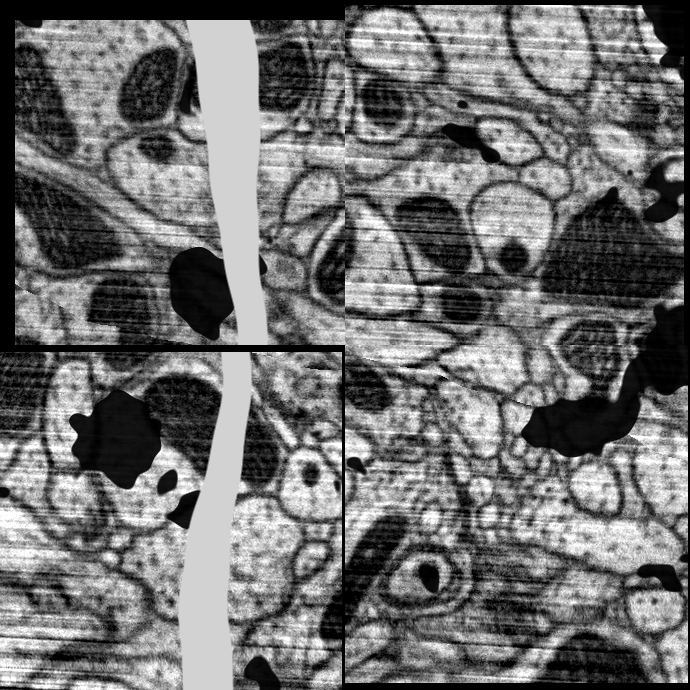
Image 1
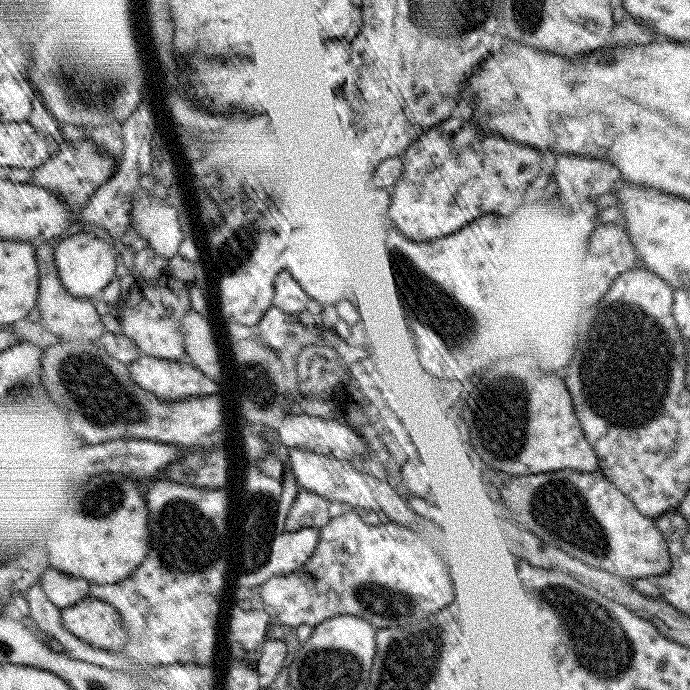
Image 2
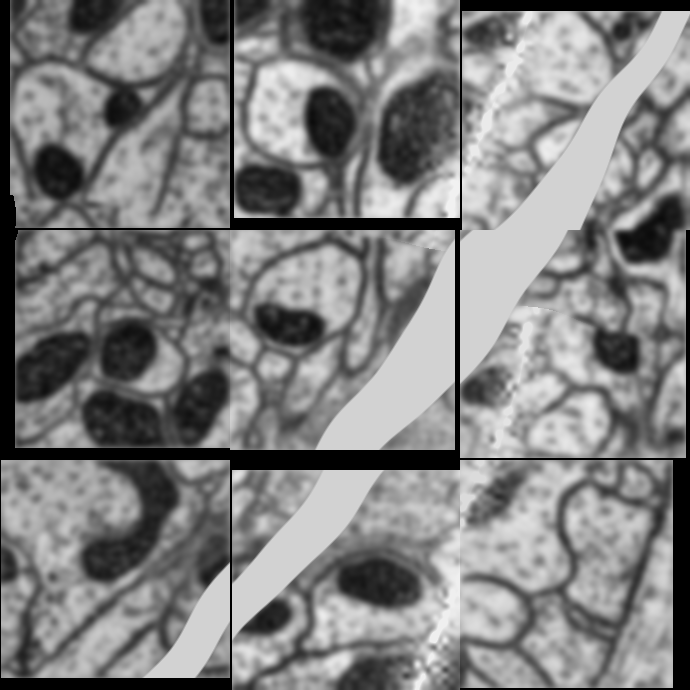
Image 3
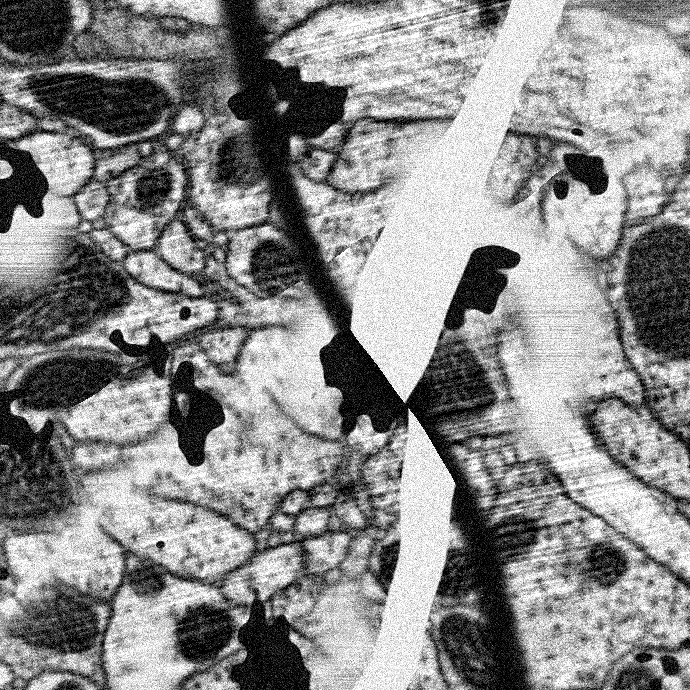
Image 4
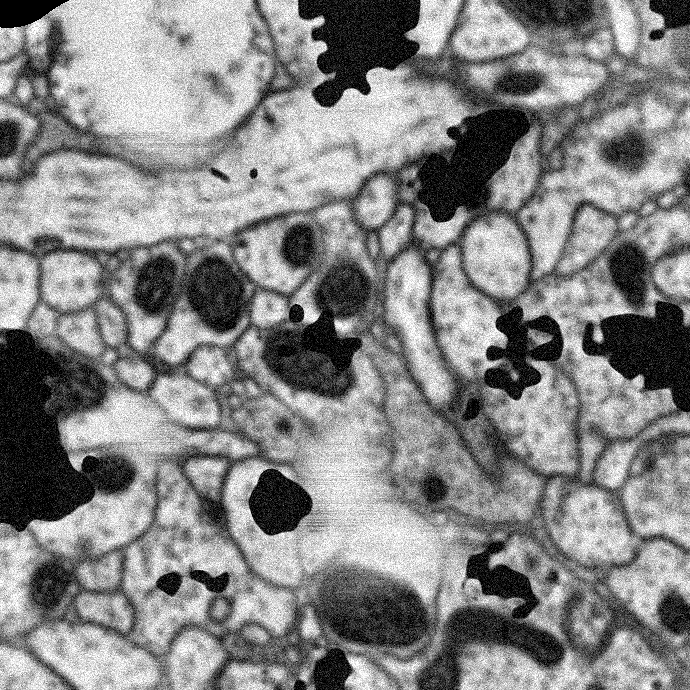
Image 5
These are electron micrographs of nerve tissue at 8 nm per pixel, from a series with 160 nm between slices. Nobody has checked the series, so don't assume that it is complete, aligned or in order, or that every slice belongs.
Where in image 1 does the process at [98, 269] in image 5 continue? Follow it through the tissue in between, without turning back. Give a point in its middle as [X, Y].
[594, 485]

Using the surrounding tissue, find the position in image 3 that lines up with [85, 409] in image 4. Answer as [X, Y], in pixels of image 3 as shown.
[288, 82]

